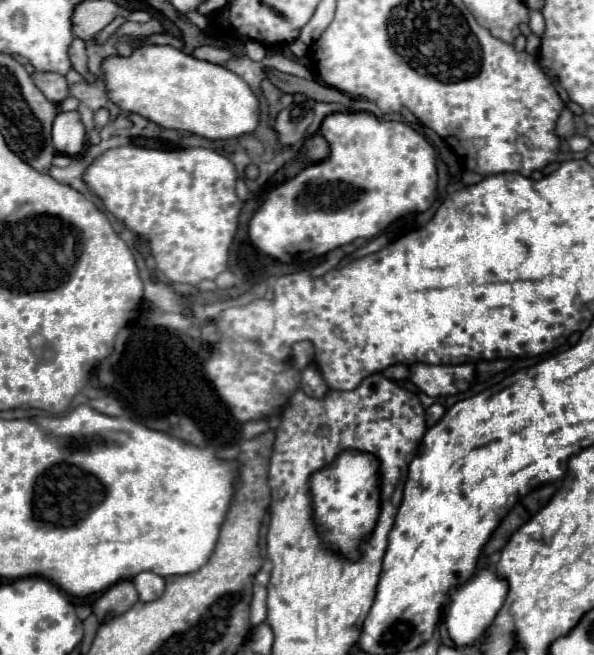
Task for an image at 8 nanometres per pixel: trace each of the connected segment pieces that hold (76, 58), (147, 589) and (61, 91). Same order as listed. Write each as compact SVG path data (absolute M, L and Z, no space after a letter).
M74 39L70 45L70 61L72 67L86 77L88 73L88 55L86 55L86 43L82 39Z
M150 571L136 575L132 581L134 581L136 589L138 589L140 601L154 601L154 599L158 599L162 595L164 587L166 587L164 577L156 575L156 573L150 573Z
M18 59L18 61L28 69L28 73L32 75L36 87L44 93L44 97L46 97L48 101L52 101L52 103L58 105L58 103L62 103L66 97L70 97L70 87L68 87L66 77L62 77L62 75L58 75L58 73L42 73L42 75L38 75L24 59Z

